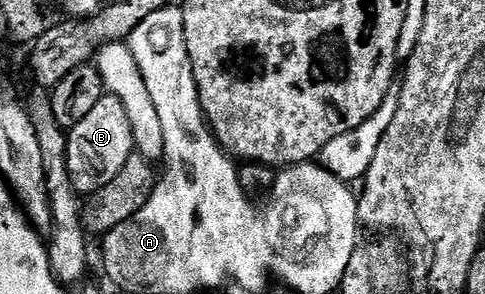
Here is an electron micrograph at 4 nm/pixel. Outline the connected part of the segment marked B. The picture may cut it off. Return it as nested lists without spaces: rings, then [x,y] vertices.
[[[105,93],[96,102],[95,107],[80,120],[74,129],[67,131],[68,139],[68,172],[71,175],[72,187],[80,196],[91,196],[101,186],[110,184],[122,168],[126,168],[126,160],[134,157],[133,132],[129,117],[122,108],[121,101],[113,94]]]

